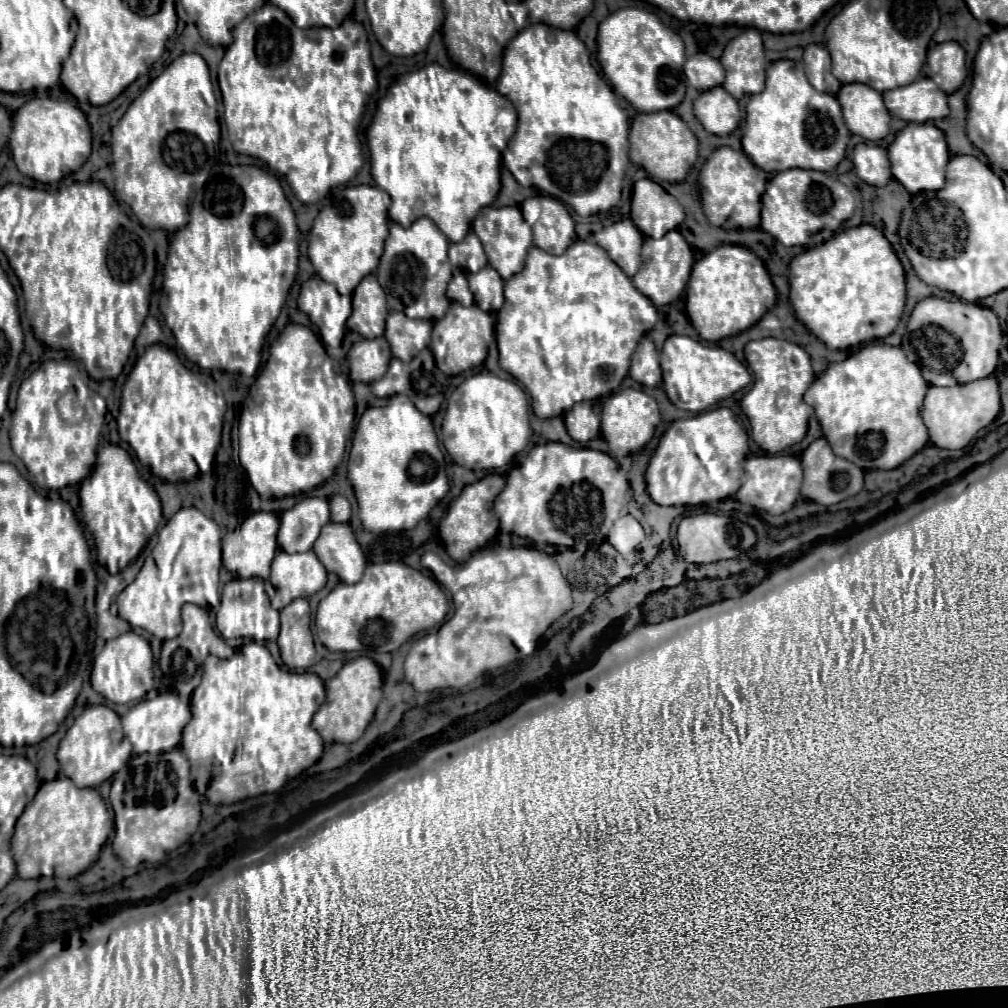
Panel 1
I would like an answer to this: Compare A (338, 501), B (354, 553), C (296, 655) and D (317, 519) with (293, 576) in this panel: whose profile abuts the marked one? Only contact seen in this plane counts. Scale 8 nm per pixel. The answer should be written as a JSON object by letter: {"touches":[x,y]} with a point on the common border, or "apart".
{"A":"apart","B":{"touches":[319,560]},"C":{"touches":[298,597]},"D":{"touches":[294,552]}}

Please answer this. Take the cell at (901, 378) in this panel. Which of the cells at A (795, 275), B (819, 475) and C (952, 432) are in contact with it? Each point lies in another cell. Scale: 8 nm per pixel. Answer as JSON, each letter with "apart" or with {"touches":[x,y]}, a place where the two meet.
{"A":{"touches":[868,342]},"B":{"touches":[841,457]},"C":{"touches":[922,417]}}

